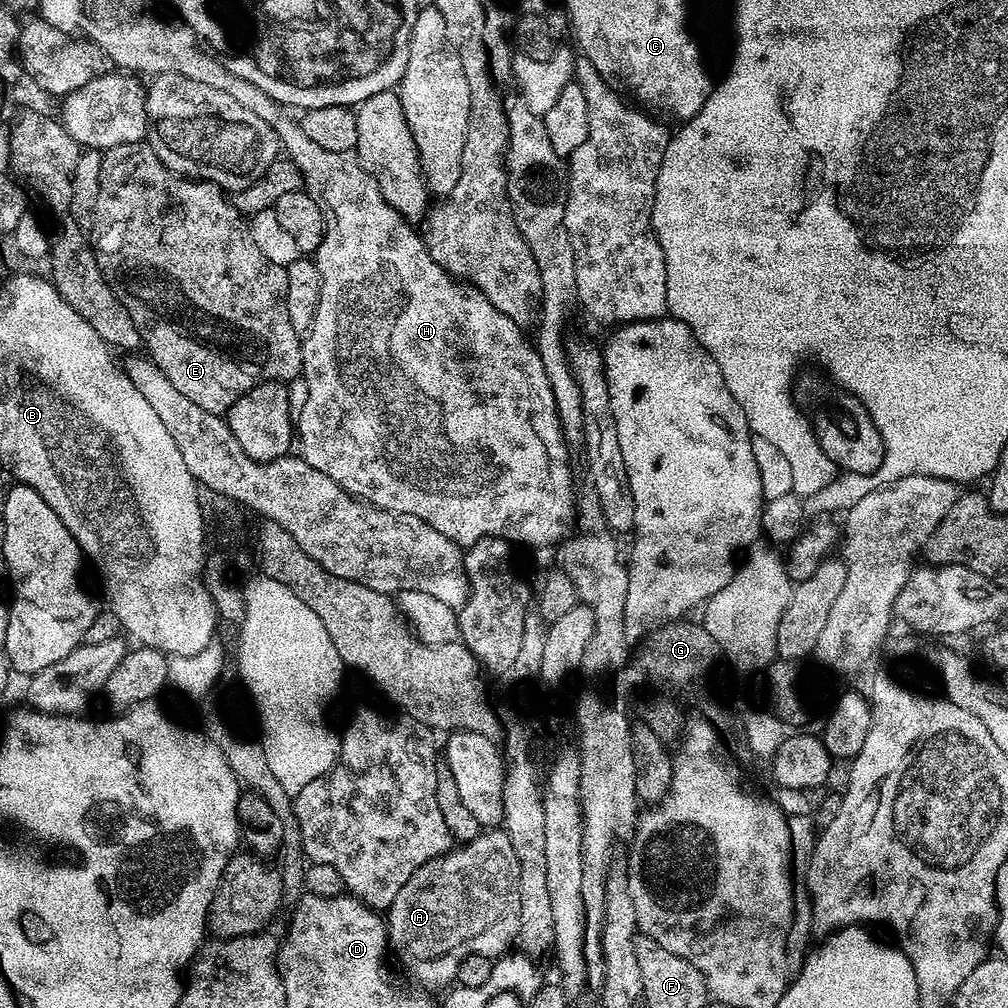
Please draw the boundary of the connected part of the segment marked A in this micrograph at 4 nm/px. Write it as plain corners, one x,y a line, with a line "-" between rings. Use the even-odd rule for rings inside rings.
484,830
463,846
453,847
443,856
426,862
414,874
410,882
398,890
392,905
386,909
386,935
390,952
408,967
408,972
425,989
447,989
453,983
451,971
432,972
432,960
445,956
451,962
458,962
470,954
482,954
499,958
509,951
519,934
519,866
518,857
510,838
503,830

